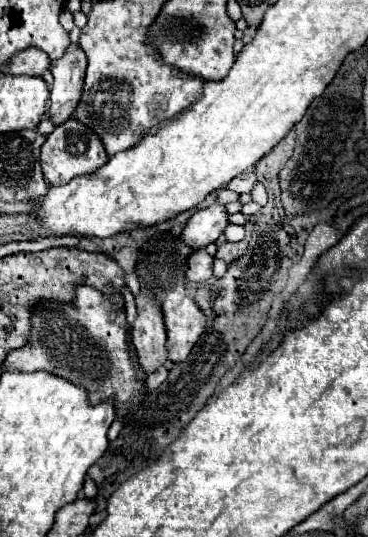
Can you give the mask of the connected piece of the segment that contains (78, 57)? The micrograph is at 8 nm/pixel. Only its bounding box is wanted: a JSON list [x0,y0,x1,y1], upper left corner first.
[47,46,87,126]

